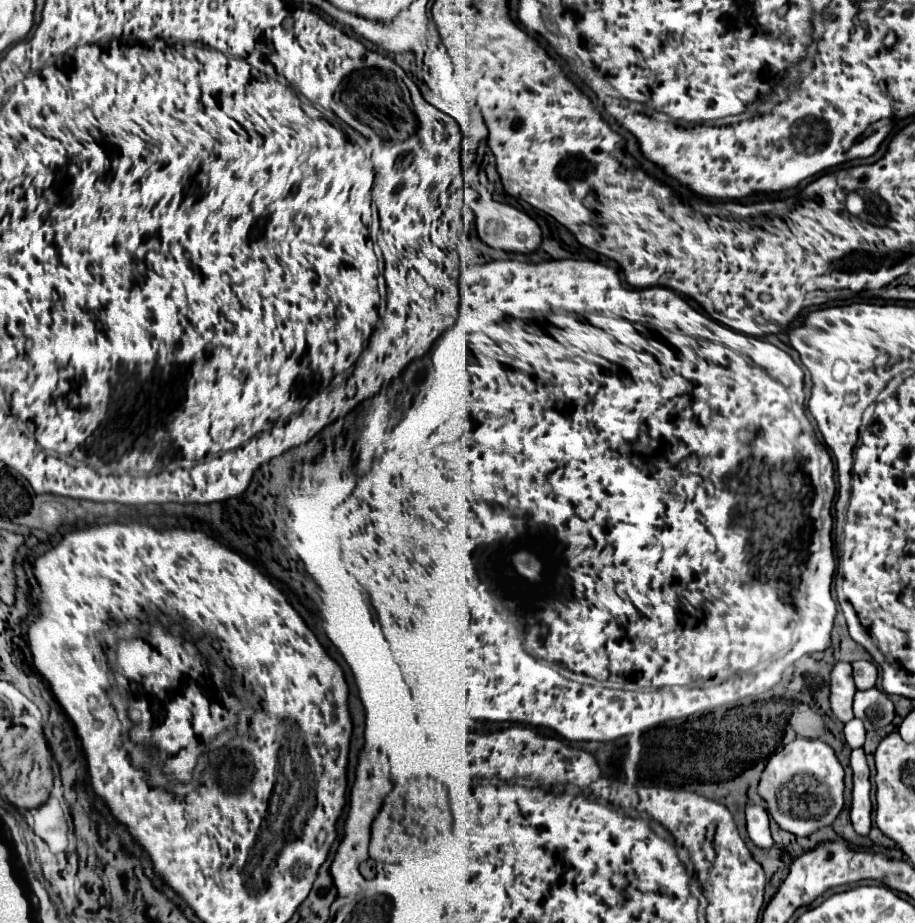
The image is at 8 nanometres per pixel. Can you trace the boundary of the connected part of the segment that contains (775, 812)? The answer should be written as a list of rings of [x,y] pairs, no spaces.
[[[796,738],[770,758],[758,782],[758,794],[764,798],[770,816],[782,830],[794,836],[810,836],[824,826],[832,826],[842,812],[844,768],[834,748],[826,742]]]

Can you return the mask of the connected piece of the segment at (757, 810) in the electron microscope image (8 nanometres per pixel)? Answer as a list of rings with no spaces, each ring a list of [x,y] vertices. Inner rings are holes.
[[[754,804],[746,806],[746,824],[748,824],[748,836],[758,848],[770,850],[774,846],[774,840],[770,836],[770,818],[762,806]]]

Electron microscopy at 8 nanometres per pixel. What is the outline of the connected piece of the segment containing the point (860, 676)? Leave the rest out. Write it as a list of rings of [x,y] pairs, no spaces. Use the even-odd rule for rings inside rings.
[[[860,660],[860,662],[852,662],[854,666],[854,682],[856,682],[856,688],[858,690],[868,690],[868,688],[874,688],[876,680],[878,680],[878,668],[874,662],[866,662],[866,660]]]

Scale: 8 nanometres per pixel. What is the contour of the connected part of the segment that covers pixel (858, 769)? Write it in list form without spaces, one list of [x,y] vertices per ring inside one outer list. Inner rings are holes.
[[[862,748],[852,750],[850,766],[854,770],[854,790],[852,790],[852,810],[850,810],[850,820],[860,836],[868,836],[872,820],[872,804],[870,804],[870,770],[866,764],[866,754]]]

